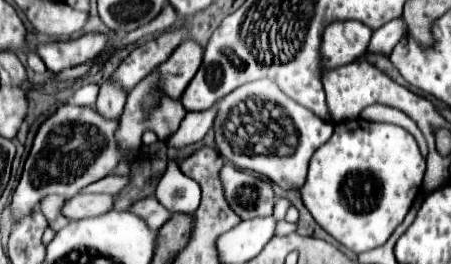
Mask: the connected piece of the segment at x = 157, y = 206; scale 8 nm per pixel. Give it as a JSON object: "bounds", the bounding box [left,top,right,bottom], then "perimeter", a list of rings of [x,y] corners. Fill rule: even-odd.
{"bounds":[129,197,171,231],"perimeter":[[[145,197],[137,203],[133,203],[133,207],[129,207],[129,211],[133,211],[137,217],[145,219],[145,223],[149,223],[149,229],[153,229],[153,231],[157,231],[171,217],[171,213],[155,197]]]}

